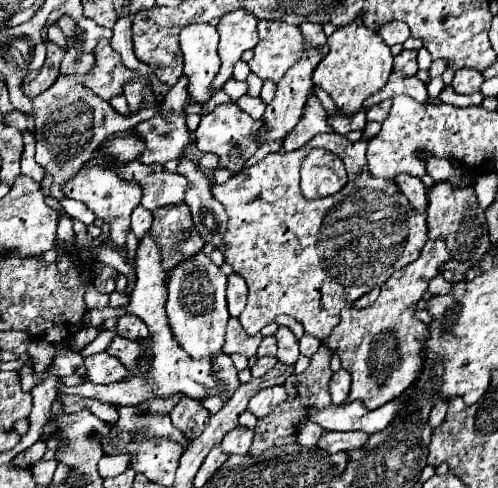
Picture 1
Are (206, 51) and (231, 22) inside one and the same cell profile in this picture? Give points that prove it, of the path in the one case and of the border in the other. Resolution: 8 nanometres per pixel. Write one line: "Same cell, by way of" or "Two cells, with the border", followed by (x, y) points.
Two cells, with the border (214, 92), (212, 90), (213, 80), (214, 77), (218, 74), (221, 65), (220, 56), (217, 52), (217, 48), (219, 45), (219, 35), (215, 27)

